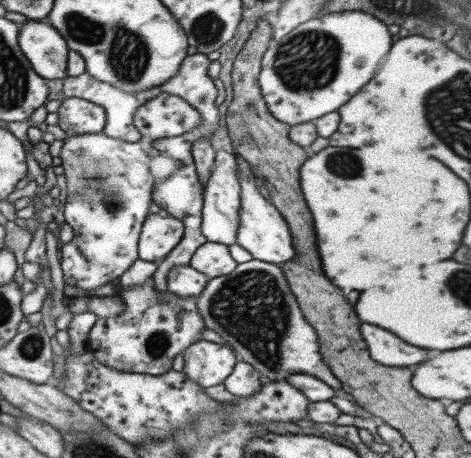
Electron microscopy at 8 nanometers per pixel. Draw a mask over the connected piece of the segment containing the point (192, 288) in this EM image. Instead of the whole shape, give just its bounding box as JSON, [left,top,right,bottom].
[168,265,211,297]

